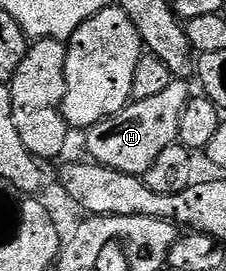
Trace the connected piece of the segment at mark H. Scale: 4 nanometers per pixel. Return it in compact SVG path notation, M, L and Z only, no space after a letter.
M183 78L172 79L162 94L157 94L154 98L132 100L115 116L105 118L86 129L87 152L91 155L88 157L96 164L142 177L149 166L153 166L153 161L160 156L161 150L179 139L181 114L185 114L185 106L193 95L192 89L187 89L187 83Z

